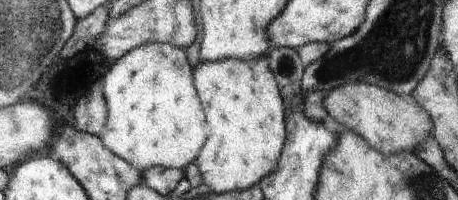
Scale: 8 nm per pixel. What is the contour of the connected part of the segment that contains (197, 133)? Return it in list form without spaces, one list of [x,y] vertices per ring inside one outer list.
[[[169,43],[138,46],[113,62],[100,81],[107,109],[100,137],[105,148],[140,171],[154,166],[181,170],[195,163],[207,128],[193,73],[185,50]]]

